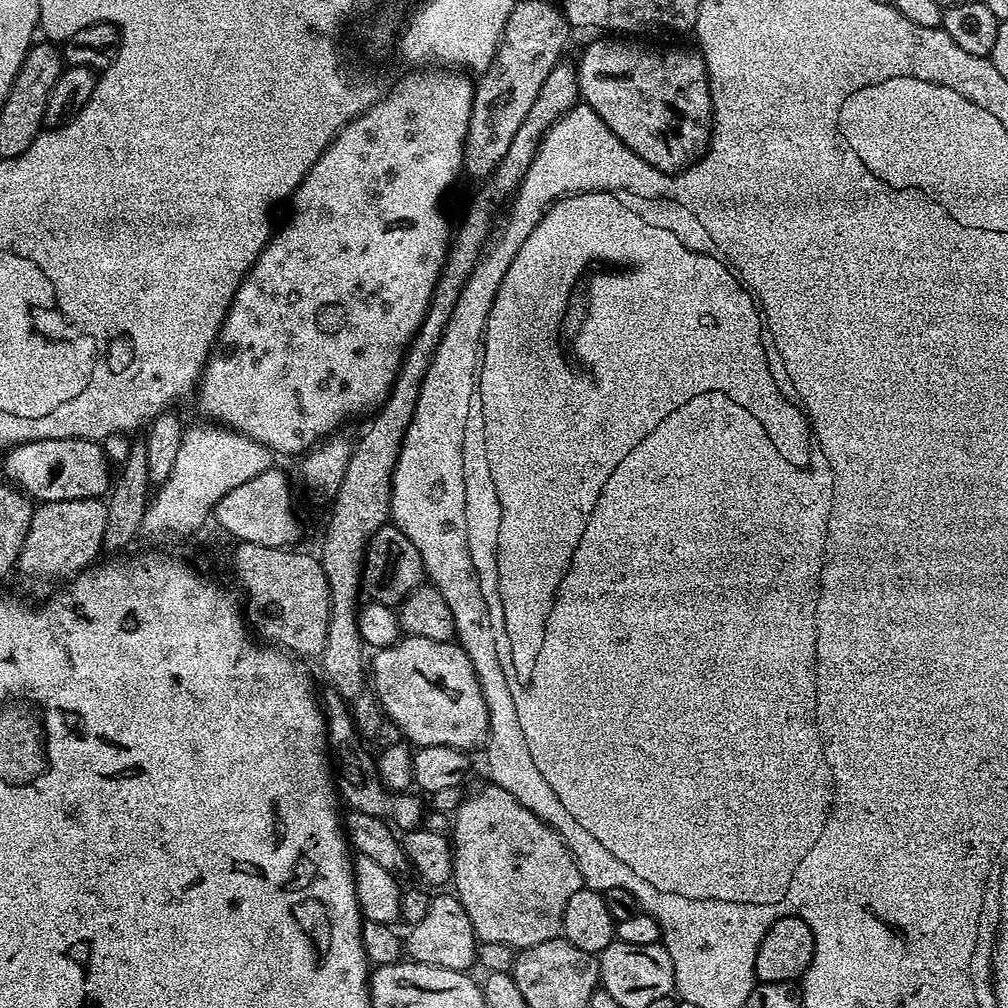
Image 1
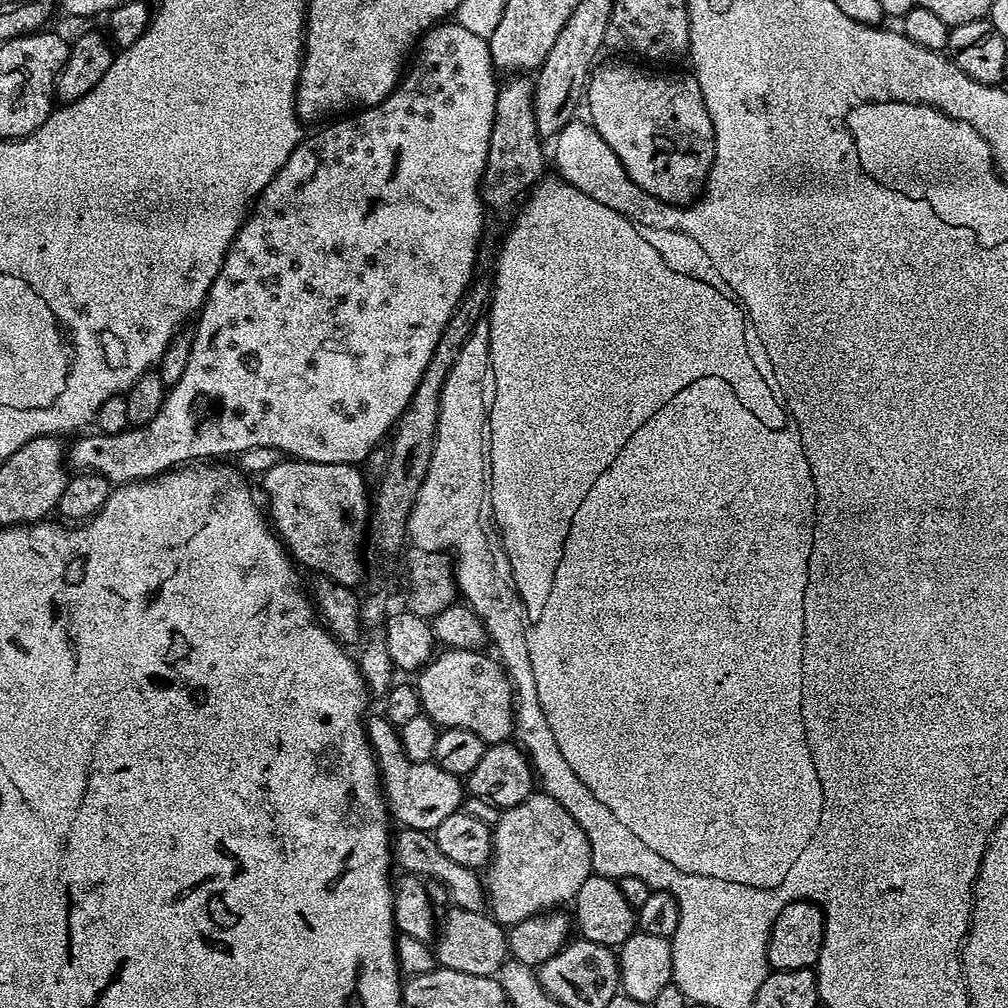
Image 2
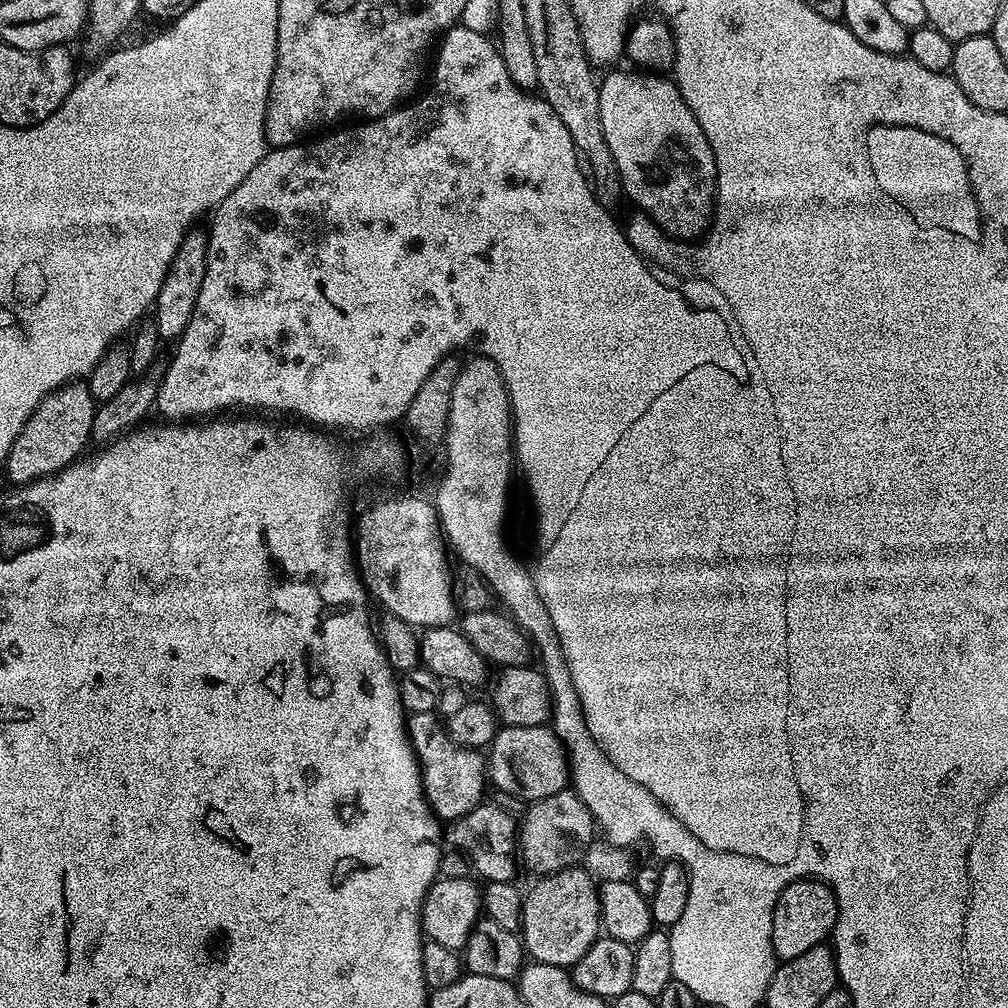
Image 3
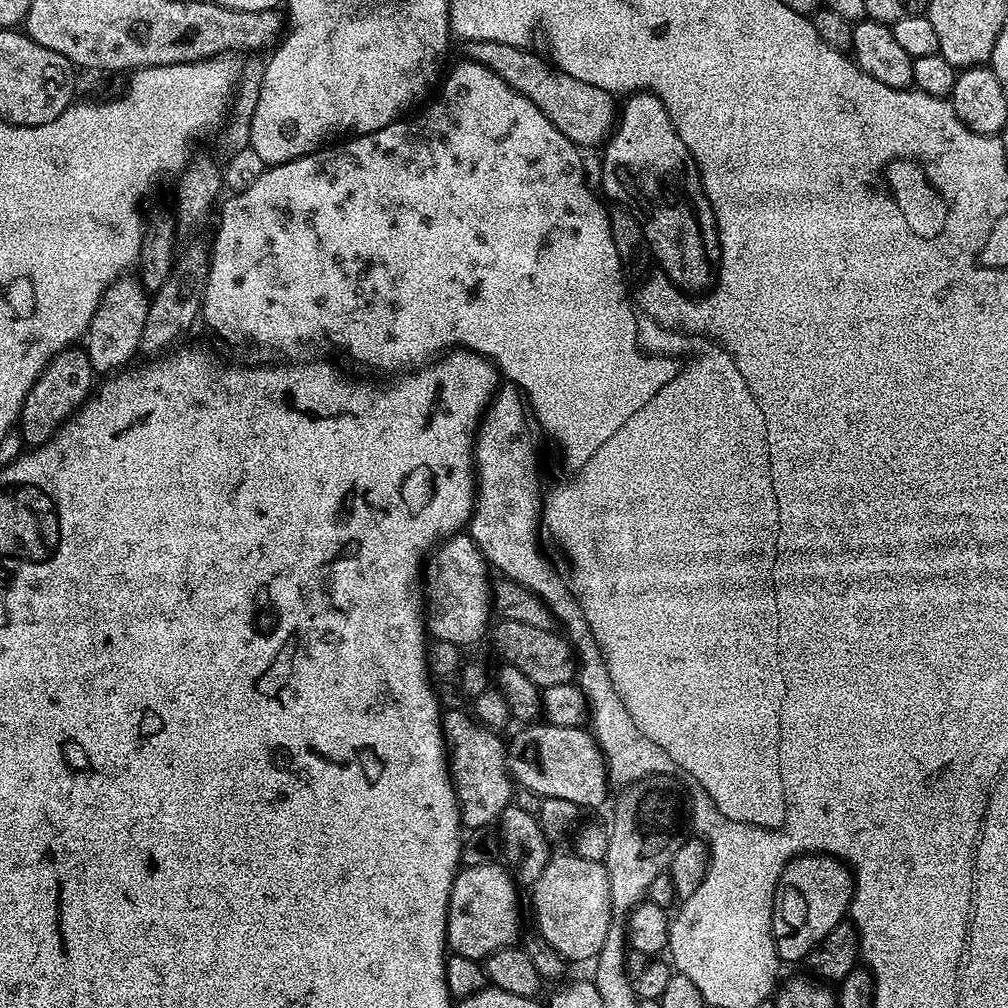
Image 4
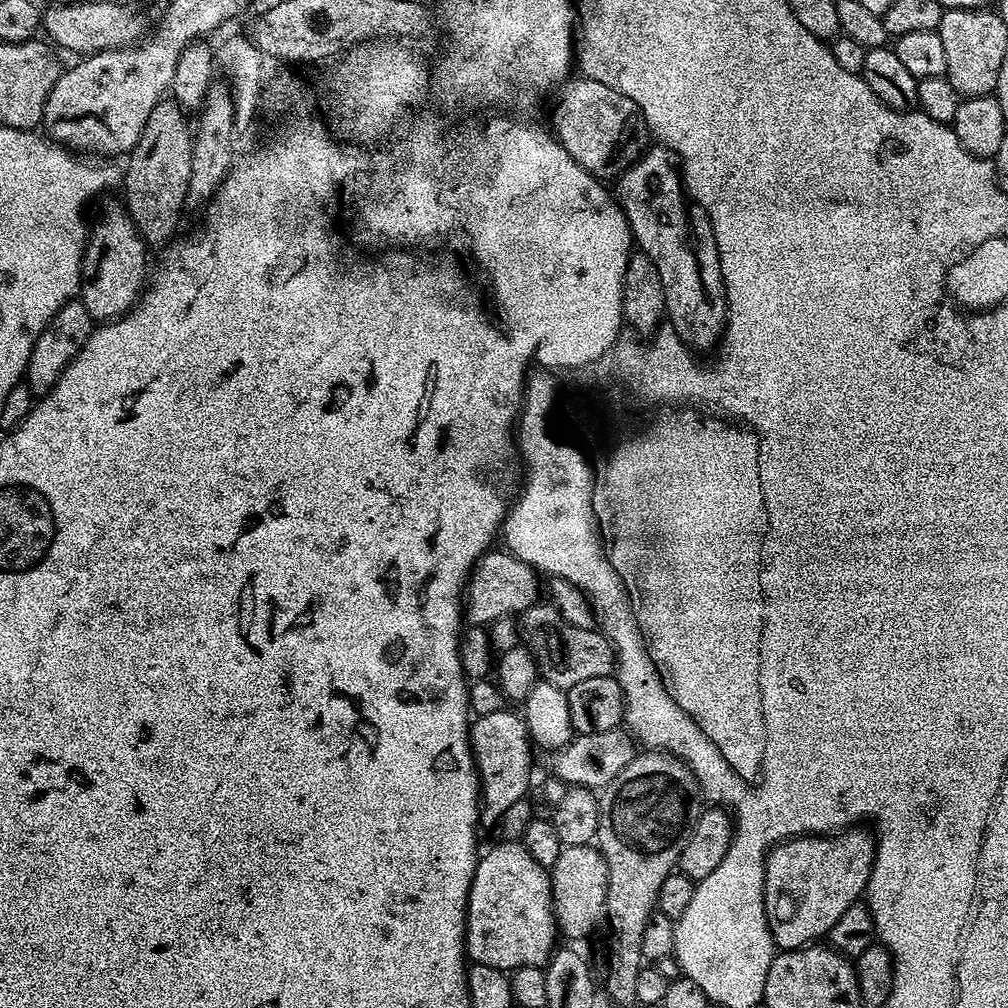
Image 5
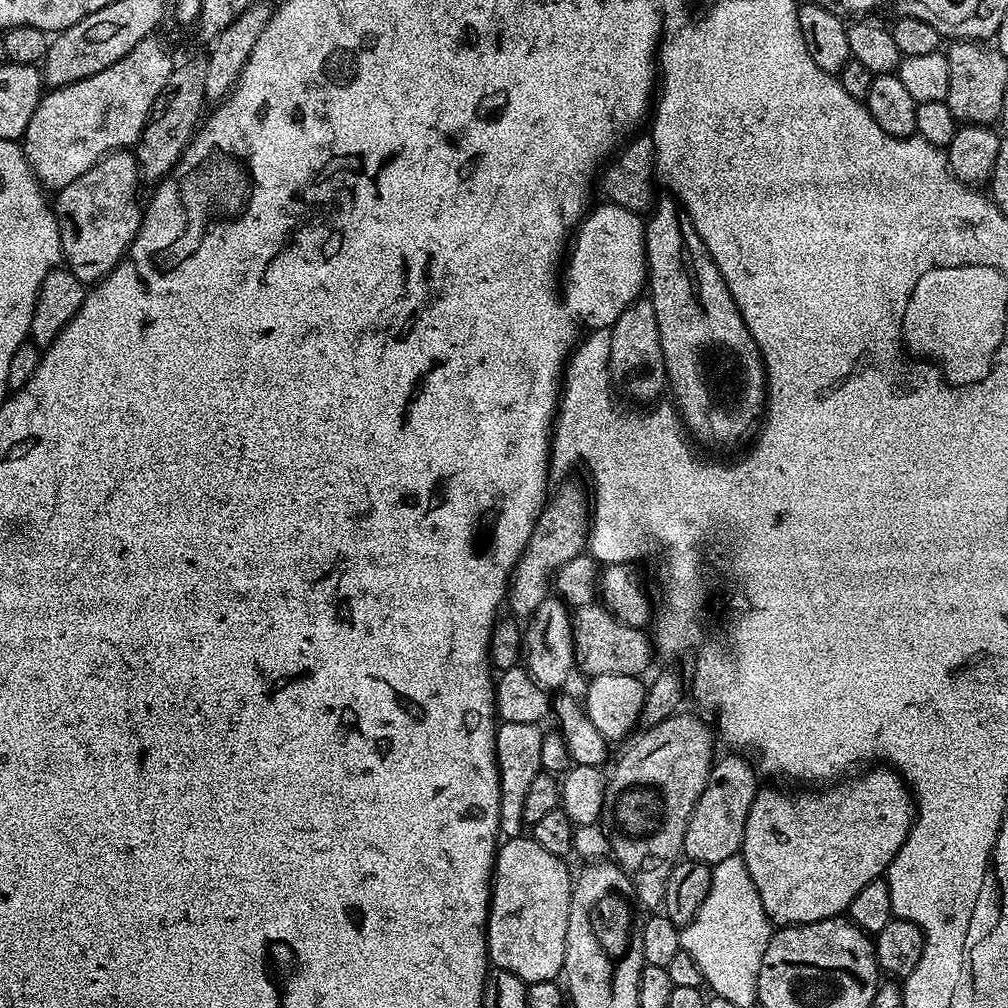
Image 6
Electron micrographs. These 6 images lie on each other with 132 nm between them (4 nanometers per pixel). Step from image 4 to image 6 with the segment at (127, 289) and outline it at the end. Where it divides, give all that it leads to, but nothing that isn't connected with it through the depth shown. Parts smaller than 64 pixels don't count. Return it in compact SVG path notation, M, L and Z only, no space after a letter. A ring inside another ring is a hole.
M121 150L109 152L98 161L82 178L74 178L70 186L59 189L54 196L56 209L56 221L58 222L58 234L62 238L62 250L64 251L63 263L85 286L97 284L98 281L107 278L118 266L118 262L128 253L129 246L140 229L142 204L136 201L136 191L142 185L140 165L131 151Z

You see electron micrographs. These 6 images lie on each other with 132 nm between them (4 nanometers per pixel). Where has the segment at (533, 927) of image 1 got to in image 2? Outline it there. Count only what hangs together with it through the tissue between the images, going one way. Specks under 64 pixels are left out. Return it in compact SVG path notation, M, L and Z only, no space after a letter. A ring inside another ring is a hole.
M536 790L518 802L518 806L503 809L499 816L500 821L492 828L492 858L486 865L486 904L492 919L501 926L513 926L540 913L559 909L567 900L568 903L575 901L582 882L594 873L590 842L582 826L574 822L570 810L547 792Z

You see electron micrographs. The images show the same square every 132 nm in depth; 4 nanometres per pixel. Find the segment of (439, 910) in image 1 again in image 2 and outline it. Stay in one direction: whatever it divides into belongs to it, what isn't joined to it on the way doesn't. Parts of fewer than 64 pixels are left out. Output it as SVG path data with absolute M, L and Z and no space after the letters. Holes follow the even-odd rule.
M452 906L444 913L446 913L444 925L441 928L439 925L438 935L434 940L437 965L450 970L458 970L462 974L495 977L504 961L510 956L505 929L497 924L491 915L484 912L462 910Z

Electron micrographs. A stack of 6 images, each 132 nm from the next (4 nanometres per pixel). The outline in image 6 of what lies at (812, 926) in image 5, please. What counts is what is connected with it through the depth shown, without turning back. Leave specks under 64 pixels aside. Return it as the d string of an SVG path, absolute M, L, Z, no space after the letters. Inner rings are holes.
M872 766L867 769L865 776L857 775L852 788L836 788L840 786L824 786L819 790L812 790L809 796L791 796L788 792L779 792L776 788L761 787L756 793L754 802L750 806L750 814L746 818L746 834L742 855L748 876L754 882L758 894L762 898L762 906L766 910L769 921L776 926L789 924L809 924L810 922L822 922L823 920L835 920L841 914L847 913L850 902L858 895L858 890L866 886L866 882L879 880L887 873L894 854L906 842L906 838L912 829L914 819L914 797L905 781L900 779L900 773L888 766Z

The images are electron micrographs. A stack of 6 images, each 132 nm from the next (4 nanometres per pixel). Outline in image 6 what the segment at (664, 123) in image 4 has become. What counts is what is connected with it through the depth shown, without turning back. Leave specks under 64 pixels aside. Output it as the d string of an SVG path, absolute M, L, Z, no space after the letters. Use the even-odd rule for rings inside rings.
M657 199L650 215L647 217L644 226L644 252L648 255L648 279L646 281L647 291L654 306L654 318L658 322L658 338L662 342L662 358L664 359L664 369L668 375L667 387L673 392L676 411L680 414L680 419L687 431L693 437L696 436L704 444L736 444L739 440L744 440L748 435L751 437L757 431L764 415L764 405L766 403L766 381L764 378L764 363L760 361L760 352L756 349L756 343L752 341L750 330L718 270L718 266L710 258L702 238L698 238L698 230L690 222L690 218L684 209L676 203L675 199Z

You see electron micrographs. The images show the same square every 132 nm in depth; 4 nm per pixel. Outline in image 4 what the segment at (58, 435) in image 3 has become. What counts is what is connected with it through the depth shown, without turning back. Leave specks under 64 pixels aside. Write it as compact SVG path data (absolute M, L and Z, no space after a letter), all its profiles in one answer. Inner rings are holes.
M73 346L62 350L42 370L36 384L26 394L20 411L18 431L28 446L44 444L72 415L79 410L94 391L94 373L90 358L83 347Z

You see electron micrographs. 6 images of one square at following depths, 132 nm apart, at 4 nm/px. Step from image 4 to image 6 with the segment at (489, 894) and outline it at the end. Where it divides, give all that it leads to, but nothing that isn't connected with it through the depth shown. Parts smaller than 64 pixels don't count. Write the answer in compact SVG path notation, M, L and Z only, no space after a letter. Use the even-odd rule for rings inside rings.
M521 834L505 839L496 850L496 864L492 867L492 900L488 904L488 958L491 967L510 970L518 978L522 978L527 985L534 982L546 982L556 980L564 970L564 955L566 954L566 918L570 914L570 898L572 897L572 886L574 883L573 873L568 873L565 857L550 854L543 846L538 846L531 835Z

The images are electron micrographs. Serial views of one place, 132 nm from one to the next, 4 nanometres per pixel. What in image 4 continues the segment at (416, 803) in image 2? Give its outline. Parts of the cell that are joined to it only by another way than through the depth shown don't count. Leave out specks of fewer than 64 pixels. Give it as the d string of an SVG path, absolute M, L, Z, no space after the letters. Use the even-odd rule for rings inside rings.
M467 707L452 708L443 713L444 742L452 785L460 807L460 823L465 829L488 828L500 819L502 810L513 803L514 781L508 770L506 740L499 731L481 724Z

